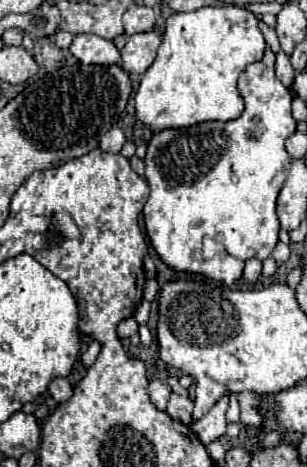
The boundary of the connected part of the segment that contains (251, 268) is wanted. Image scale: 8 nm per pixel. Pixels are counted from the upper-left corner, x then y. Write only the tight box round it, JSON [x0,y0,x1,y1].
[242,258,262,282]

